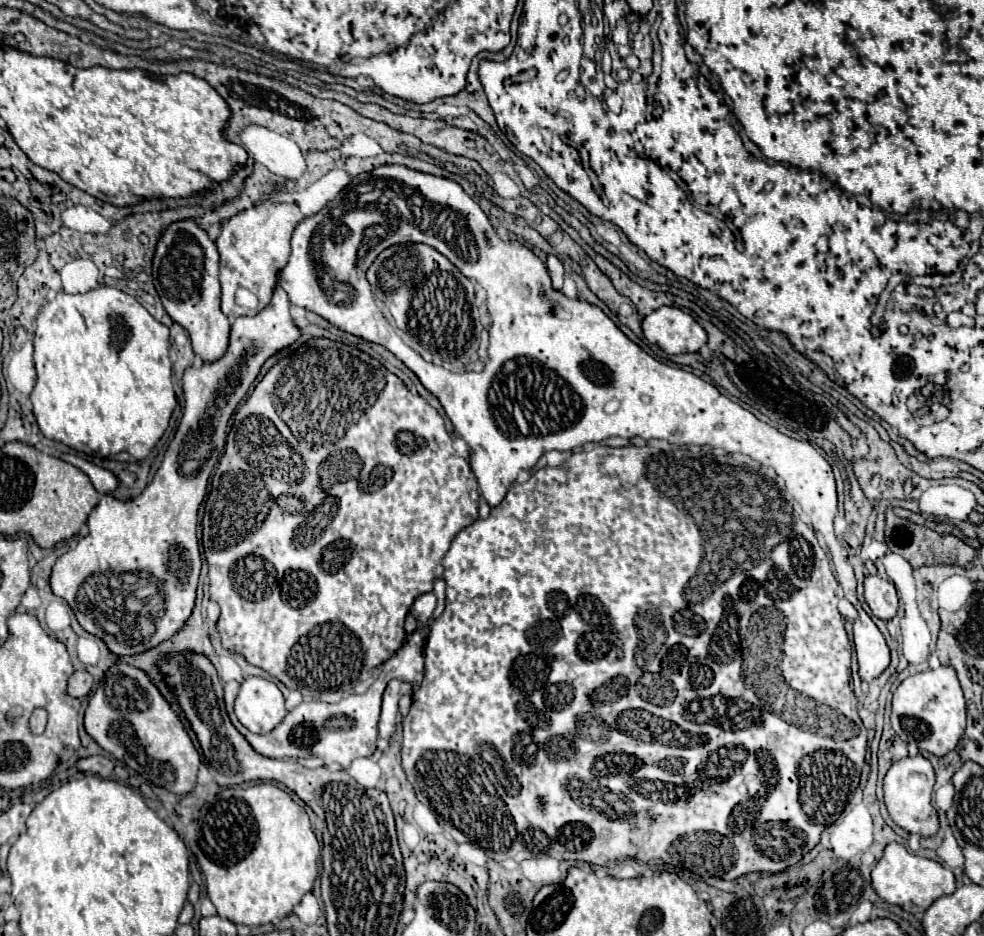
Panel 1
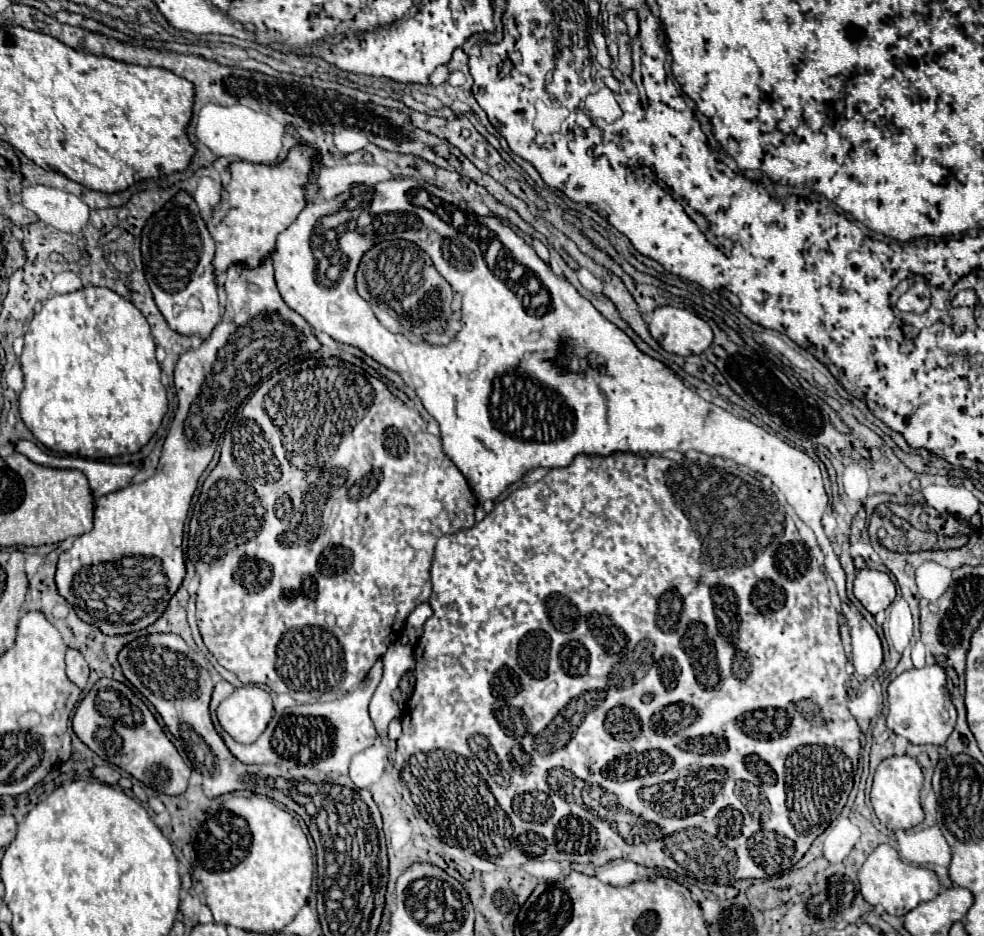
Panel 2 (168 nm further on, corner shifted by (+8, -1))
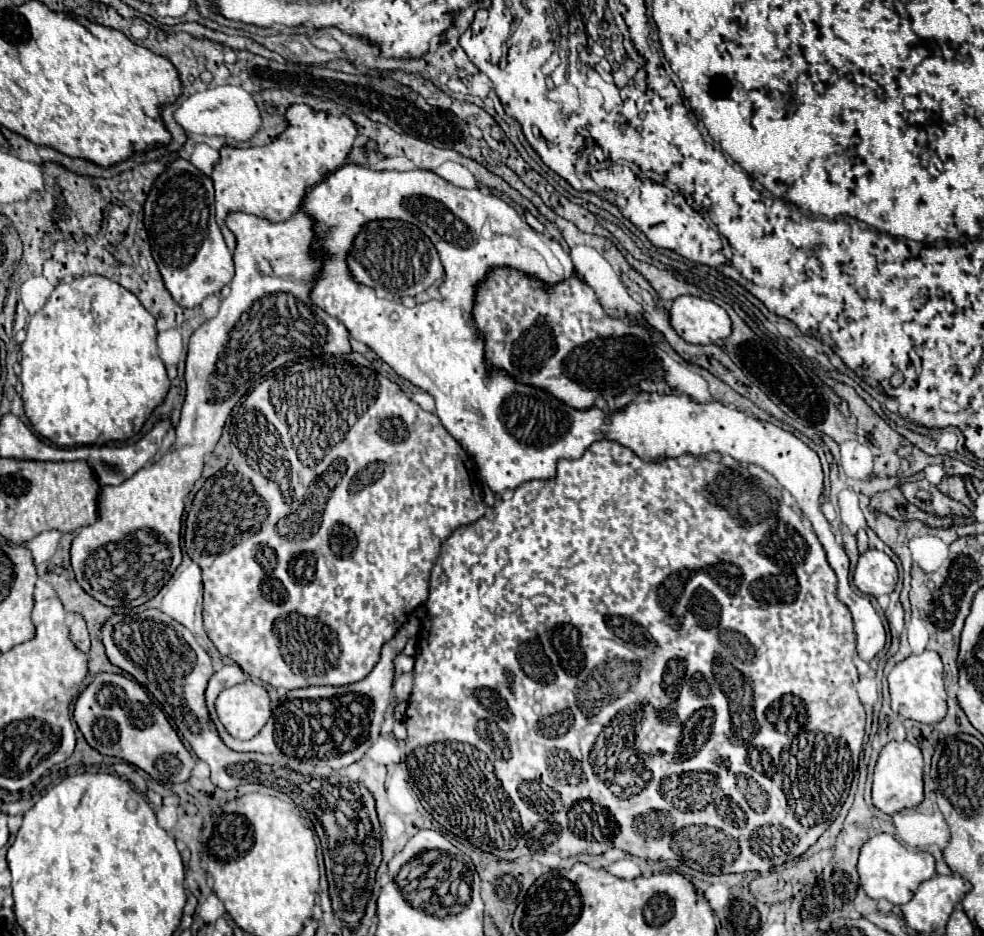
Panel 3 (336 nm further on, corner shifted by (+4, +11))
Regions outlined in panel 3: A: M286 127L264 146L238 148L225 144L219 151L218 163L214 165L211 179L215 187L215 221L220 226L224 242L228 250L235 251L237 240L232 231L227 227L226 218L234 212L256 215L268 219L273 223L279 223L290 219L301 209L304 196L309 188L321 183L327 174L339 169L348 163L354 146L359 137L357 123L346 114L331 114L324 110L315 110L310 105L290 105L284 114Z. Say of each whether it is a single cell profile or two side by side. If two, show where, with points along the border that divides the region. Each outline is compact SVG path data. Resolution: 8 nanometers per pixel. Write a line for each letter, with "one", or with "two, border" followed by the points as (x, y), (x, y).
A: one

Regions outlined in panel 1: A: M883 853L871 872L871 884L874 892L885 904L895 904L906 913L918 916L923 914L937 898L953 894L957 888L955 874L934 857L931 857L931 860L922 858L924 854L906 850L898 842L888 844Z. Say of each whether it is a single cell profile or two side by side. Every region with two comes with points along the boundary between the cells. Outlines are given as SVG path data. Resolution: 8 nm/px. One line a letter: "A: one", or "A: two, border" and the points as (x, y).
A: one

